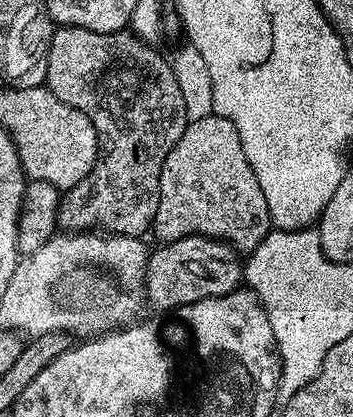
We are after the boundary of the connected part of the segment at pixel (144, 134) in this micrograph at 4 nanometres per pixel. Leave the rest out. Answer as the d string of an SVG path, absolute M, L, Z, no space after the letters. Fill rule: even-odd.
M59 26L49 44L49 52L47 53L47 76L45 85L48 90L53 92L53 96L57 96L57 100L65 100L65 104L69 104L73 108L77 108L81 112L85 112L89 116L89 120L93 120L93 128L99 137L99 159L101 159L101 172L99 172L99 204L95 210L91 212L59 212L59 226L67 232L91 232L96 228L102 228L104 231L129 235L131 237L142 237L152 229L154 220L157 216L157 206L160 203L160 178L161 168L166 156L173 148L173 144L177 144L177 140L181 140L181 136L187 127L188 118L185 112L185 101L181 94L181 88L178 87L177 76L174 75L172 63L166 58L163 59L158 54L158 49L152 46L152 43L144 42L138 34L128 32L127 30L118 30L110 34L109 32L93 32L89 28L77 28L76 26Z

